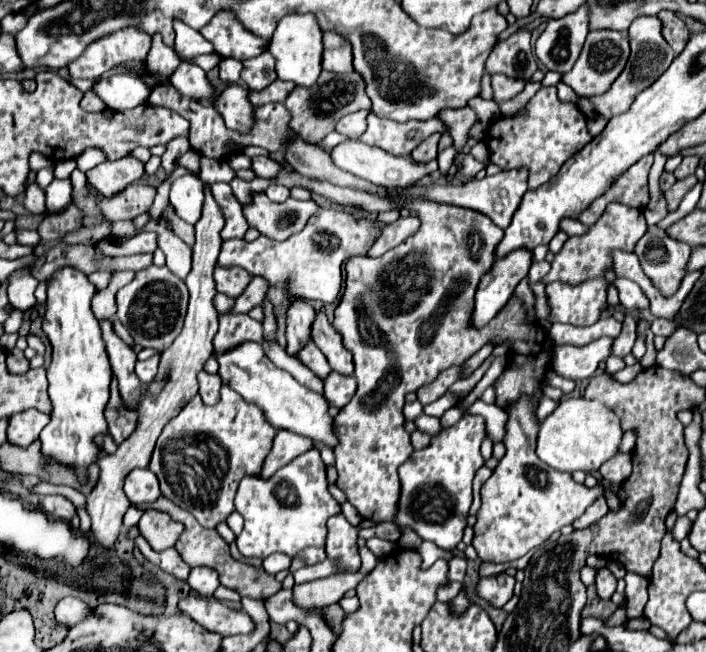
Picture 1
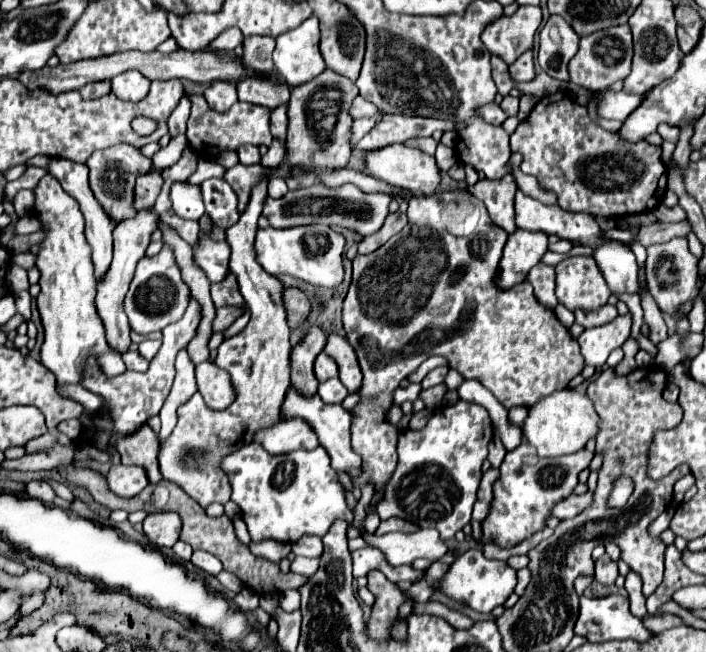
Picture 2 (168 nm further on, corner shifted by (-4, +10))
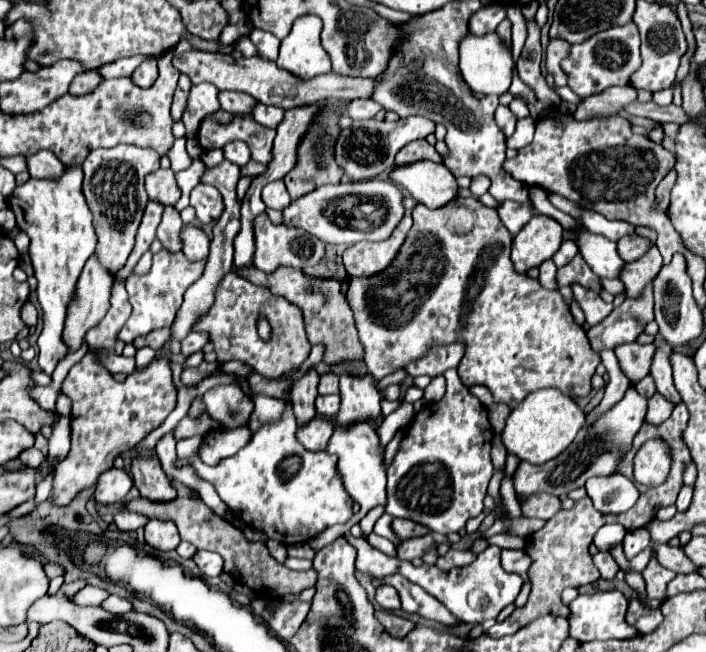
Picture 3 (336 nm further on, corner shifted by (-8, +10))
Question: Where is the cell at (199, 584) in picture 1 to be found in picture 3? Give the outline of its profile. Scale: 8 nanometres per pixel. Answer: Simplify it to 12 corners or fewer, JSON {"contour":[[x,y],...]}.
{"contour":[[197,550],[195,564],[207,576],[223,572],[223,558],[215,552]]}

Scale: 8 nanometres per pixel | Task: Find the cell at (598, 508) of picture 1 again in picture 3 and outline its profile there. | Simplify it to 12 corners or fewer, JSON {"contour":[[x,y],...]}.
{"contour":[[535,494],[521,504],[525,518],[549,520],[561,512],[553,494]]}

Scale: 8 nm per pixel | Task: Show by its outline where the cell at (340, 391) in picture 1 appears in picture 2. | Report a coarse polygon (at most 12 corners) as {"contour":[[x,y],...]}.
{"contour":[[339,378],[319,384],[319,398],[327,404],[341,404],[347,390]]}

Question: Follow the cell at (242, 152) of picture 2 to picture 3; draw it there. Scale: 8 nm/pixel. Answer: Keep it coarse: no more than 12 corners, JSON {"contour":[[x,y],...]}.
{"contour":[[229,142],[223,146],[225,158],[237,166],[251,160],[245,142]]}

